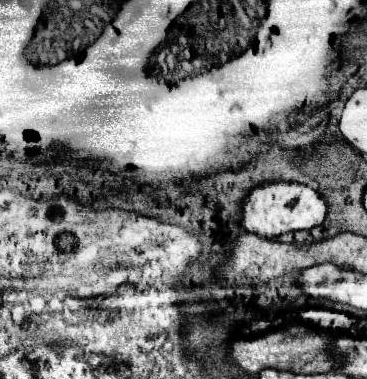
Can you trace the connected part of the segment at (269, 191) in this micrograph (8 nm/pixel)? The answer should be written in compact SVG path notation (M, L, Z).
M298 182L262 184L250 192L242 208L244 208L244 218L240 222L242 228L262 238L274 238L286 232L296 232L296 230L310 230L322 224L326 216L326 204L320 198L320 194L308 188L306 184L298 184Z

